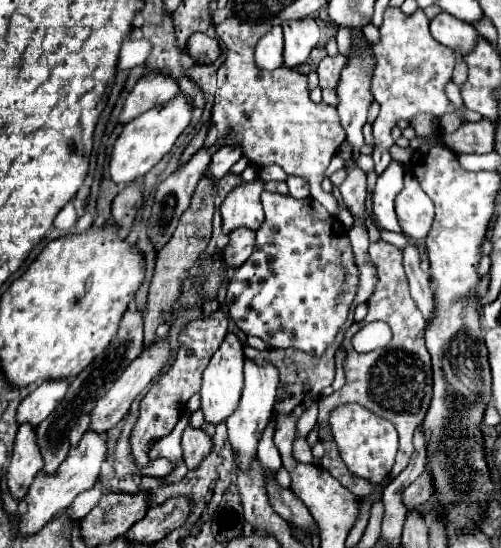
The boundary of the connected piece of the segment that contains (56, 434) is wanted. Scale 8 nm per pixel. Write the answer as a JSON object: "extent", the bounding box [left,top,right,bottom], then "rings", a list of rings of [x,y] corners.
{"extent":[38,312,144,472],"rings":[[[126,312],[114,342],[110,342],[106,350],[96,360],[92,360],[90,366],[86,366],[78,376],[74,376],[74,380],[70,382],[70,392],[66,394],[62,404],[58,404],[58,408],[42,424],[38,424],[38,438],[40,438],[40,448],[44,454],[46,472],[54,472],[60,466],[60,462],[66,458],[70,450],[68,434],[74,428],[76,420],[82,414],[90,414],[94,410],[94,404],[110,390],[110,384],[114,384],[114,380],[118,380],[122,372],[126,370],[126,366],[138,356],[138,352],[142,350],[142,340],[144,340],[142,338],[142,314]]]}

